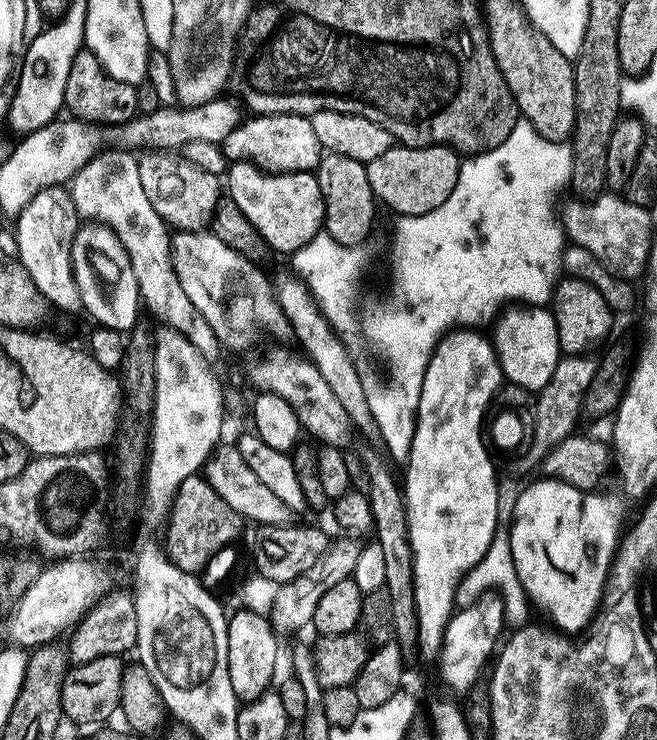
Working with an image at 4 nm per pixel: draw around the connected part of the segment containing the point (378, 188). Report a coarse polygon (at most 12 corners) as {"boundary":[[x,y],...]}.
{"boundary":[[393,146],[366,165],[377,201],[407,218],[438,210],[461,153]]}

